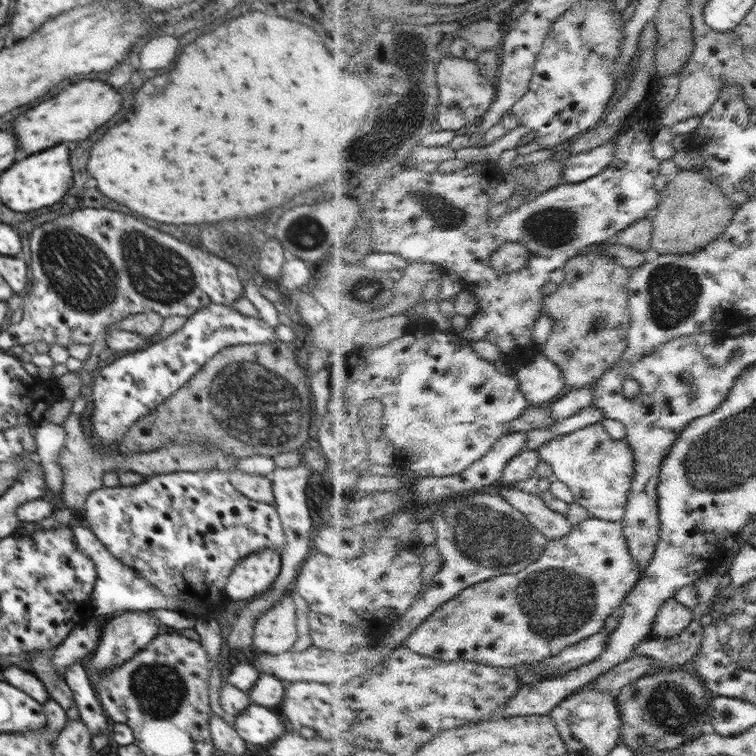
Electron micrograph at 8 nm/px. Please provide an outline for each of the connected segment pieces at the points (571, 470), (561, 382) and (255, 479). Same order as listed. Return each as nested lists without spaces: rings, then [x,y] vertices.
[[[604,422],[590,425],[572,434],[548,440],[539,449],[542,460],[550,462],[555,476],[574,491],[576,501],[602,520],[626,520],[631,492],[637,476],[635,448],[628,438],[616,440]]]
[[[537,353],[531,362],[524,364],[518,375],[531,406],[555,402],[569,390],[564,370],[544,353]]]
[[[232,470],[227,475],[232,486],[250,500],[263,501],[265,504],[274,505],[275,498],[269,476],[238,470]]]

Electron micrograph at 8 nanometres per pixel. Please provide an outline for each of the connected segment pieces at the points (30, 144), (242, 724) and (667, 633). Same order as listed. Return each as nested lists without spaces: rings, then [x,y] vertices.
[[[82,80],[66,90],[56,94],[54,98],[26,110],[14,120],[14,136],[18,140],[18,148],[26,154],[40,152],[44,148],[56,146],[60,142],[78,142],[86,140],[92,132],[96,132],[104,122],[108,122],[120,108],[120,94],[112,90],[104,80]]]
[[[251,703],[238,714],[236,732],[250,744],[270,744],[286,735],[290,730],[286,721],[264,705]]]
[[[674,597],[664,603],[659,618],[655,622],[655,637],[671,641],[688,630],[695,619],[695,610]]]

